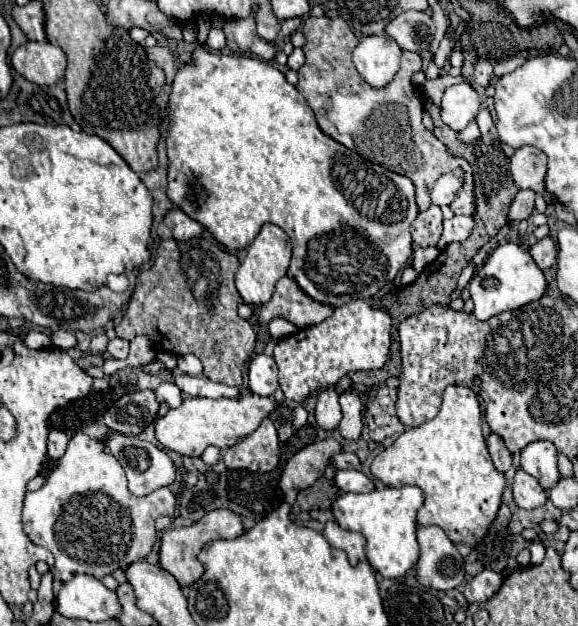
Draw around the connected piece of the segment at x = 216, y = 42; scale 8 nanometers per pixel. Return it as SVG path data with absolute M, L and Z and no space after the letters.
M212 28L210 34L208 34L206 44L208 44L210 48L214 48L214 50L222 50L222 48L226 46L226 36L224 36L224 32L222 32L220 28Z

